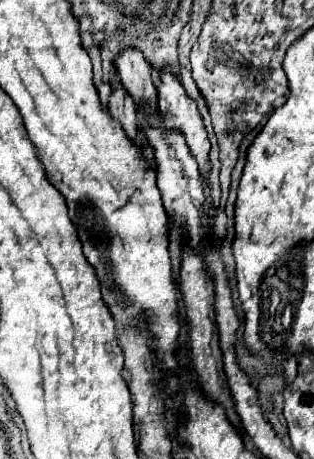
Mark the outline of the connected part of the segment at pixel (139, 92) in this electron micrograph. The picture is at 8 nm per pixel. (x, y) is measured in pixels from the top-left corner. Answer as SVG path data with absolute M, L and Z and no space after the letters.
M130 47L120 51L116 59L116 69L120 83L130 91L134 99L146 99L146 103L156 103L154 99L154 83L150 75L150 65L144 59L142 51Z

